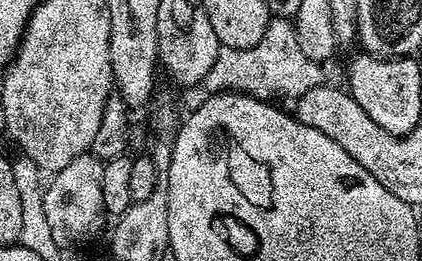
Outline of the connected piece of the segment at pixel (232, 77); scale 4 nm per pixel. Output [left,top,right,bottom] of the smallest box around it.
[202,18,323,101]

